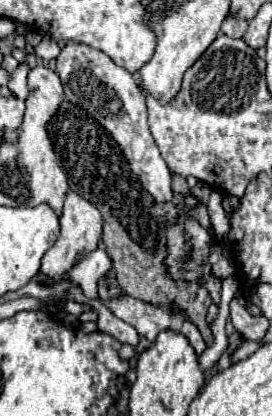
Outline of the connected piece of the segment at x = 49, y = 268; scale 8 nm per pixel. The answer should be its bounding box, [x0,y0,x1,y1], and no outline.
[42,191,102,275]

